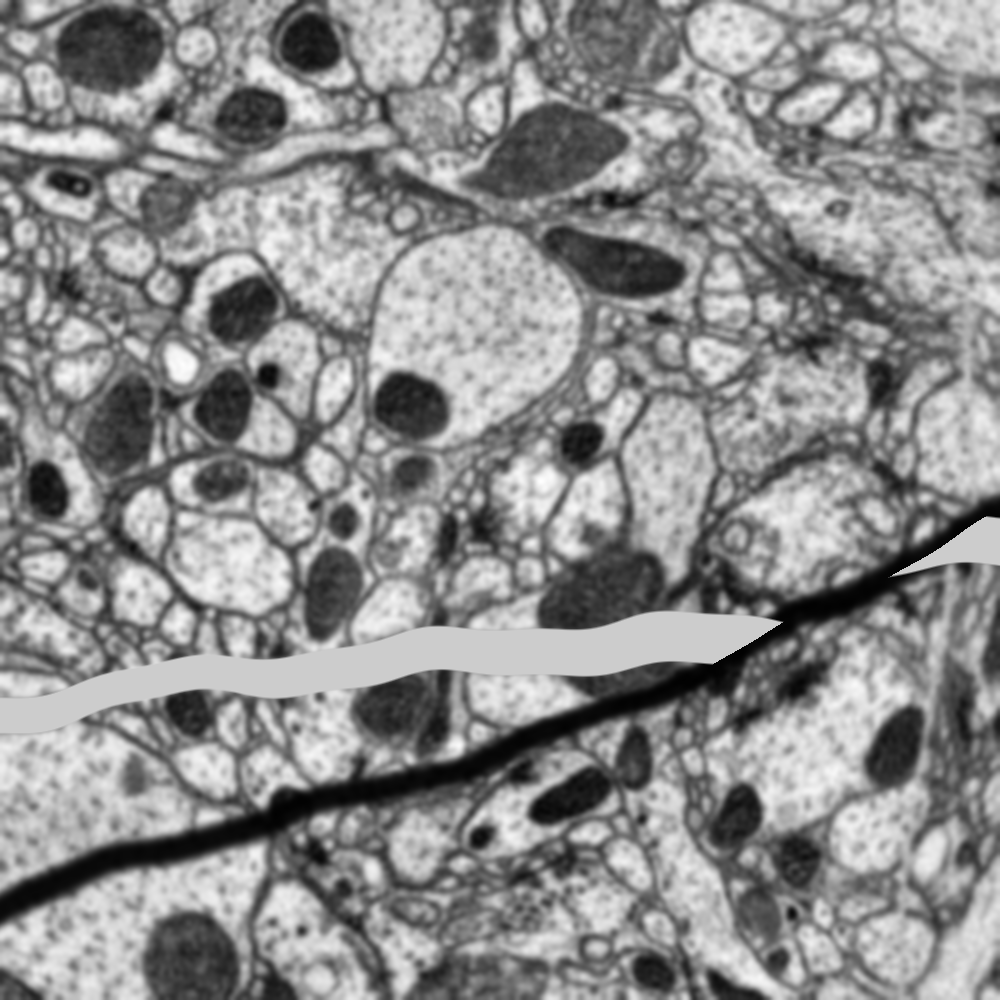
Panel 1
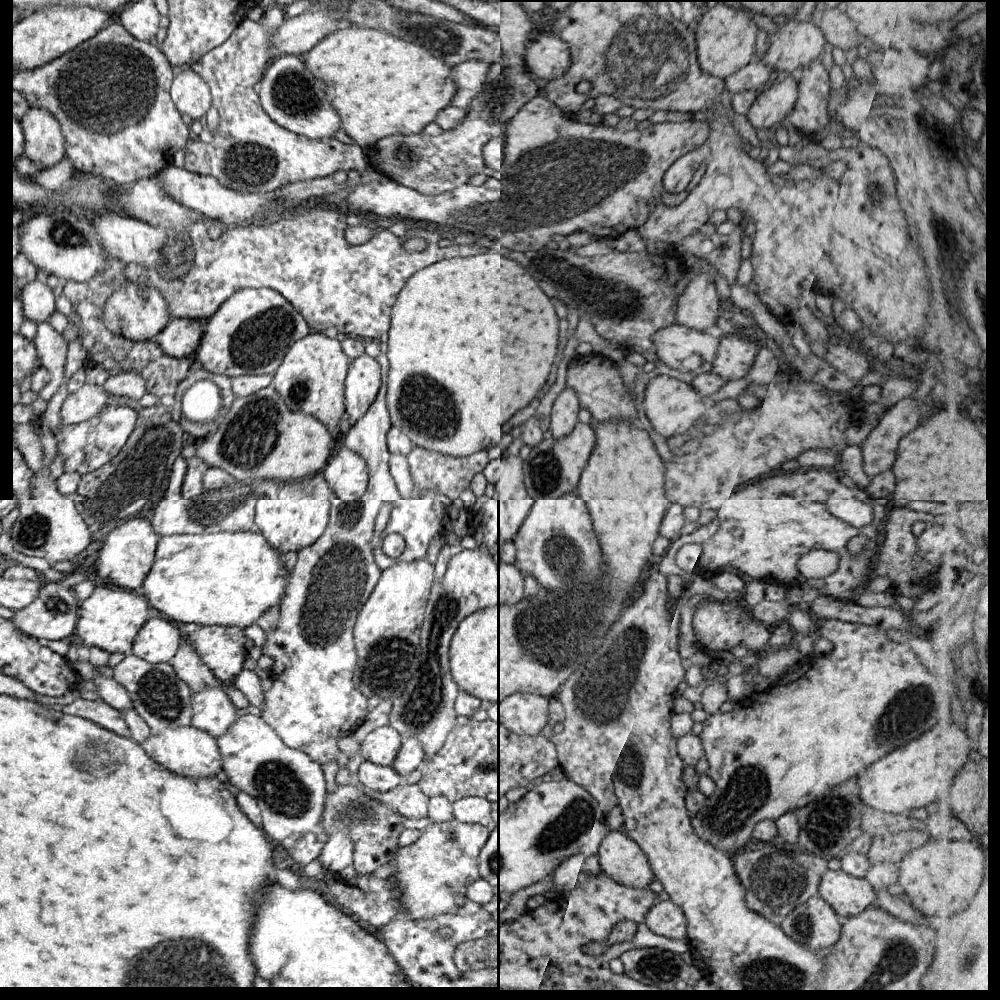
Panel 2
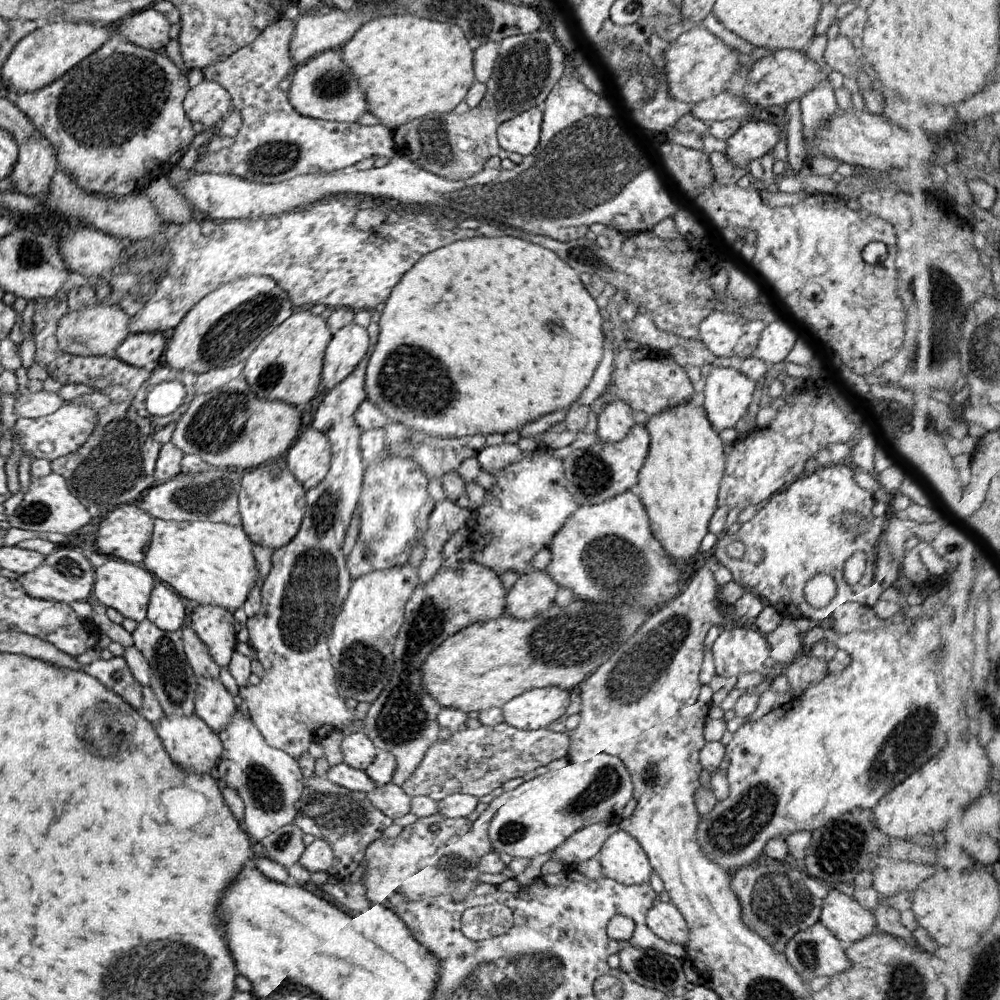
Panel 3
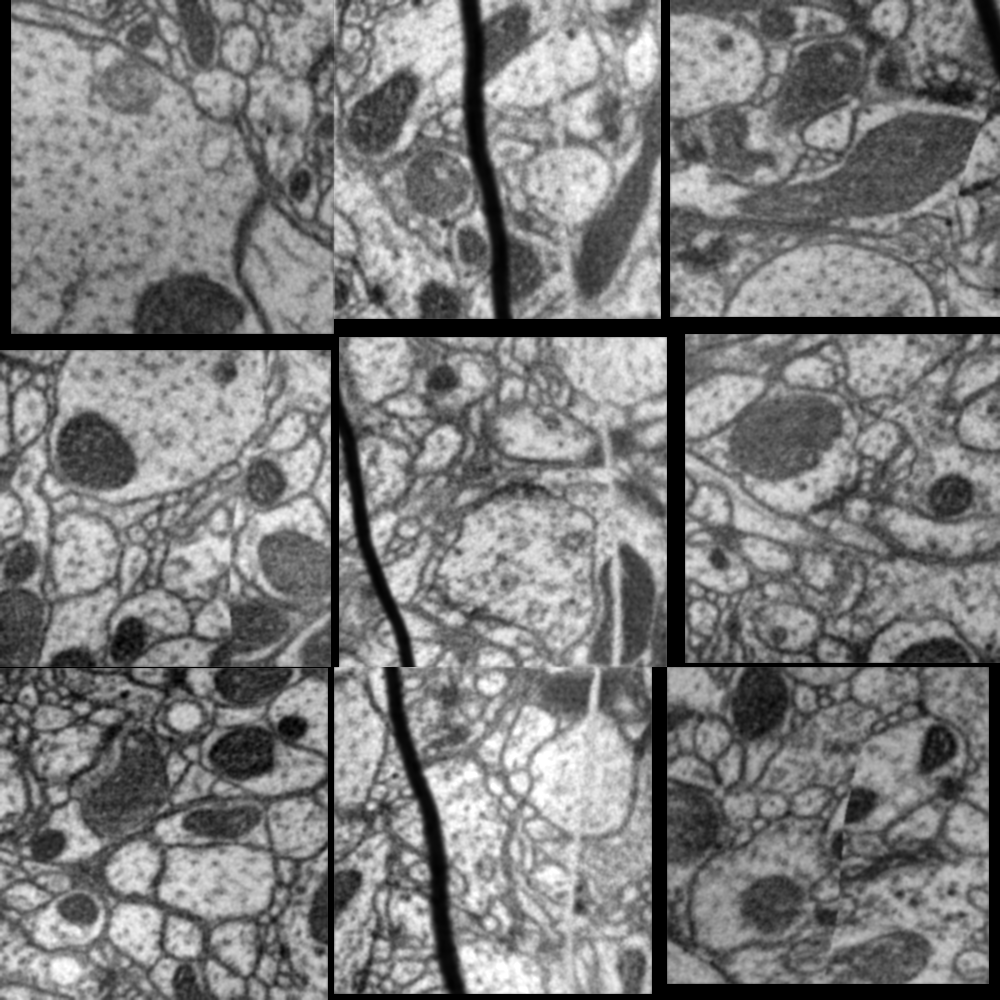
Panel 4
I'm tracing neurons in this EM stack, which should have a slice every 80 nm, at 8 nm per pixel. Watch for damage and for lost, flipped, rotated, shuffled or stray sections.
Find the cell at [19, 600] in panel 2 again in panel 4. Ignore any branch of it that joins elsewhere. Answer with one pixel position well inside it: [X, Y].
[27, 896]

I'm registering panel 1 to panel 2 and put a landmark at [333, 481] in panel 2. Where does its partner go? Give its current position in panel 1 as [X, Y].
[305, 473]

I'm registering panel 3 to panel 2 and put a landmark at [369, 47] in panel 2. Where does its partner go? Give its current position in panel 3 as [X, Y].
[413, 31]

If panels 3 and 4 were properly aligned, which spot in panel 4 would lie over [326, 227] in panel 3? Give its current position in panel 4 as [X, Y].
[998, 579]

